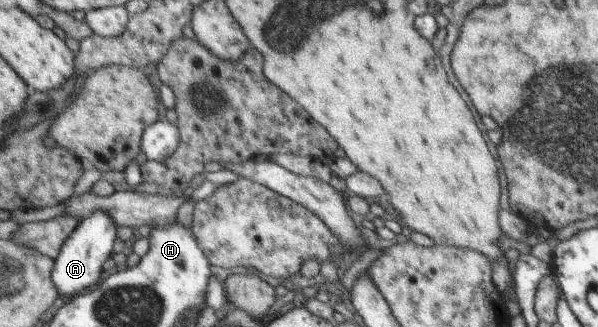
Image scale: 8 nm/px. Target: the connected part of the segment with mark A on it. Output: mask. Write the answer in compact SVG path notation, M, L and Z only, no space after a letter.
M97 210L79 222L75 231L60 249L59 256L54 259L52 282L61 297L75 297L75 294L79 295L87 291L87 288L91 288L93 284L100 281L103 266L113 256L111 251L117 238L116 228L117 224L103 210Z

